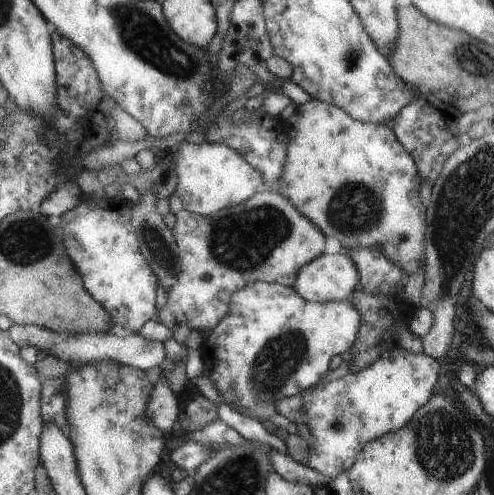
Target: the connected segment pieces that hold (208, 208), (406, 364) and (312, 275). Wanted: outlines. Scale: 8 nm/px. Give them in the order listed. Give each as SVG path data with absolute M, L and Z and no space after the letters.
M184 140L173 152L178 181L174 193L184 201L184 209L193 213L204 217L213 215L220 209L246 202L263 189L262 173L252 168L238 151L229 146L218 143L194 144Z
M400 347L382 351L370 366L322 384L322 380L302 392L307 422L312 436L316 438L308 446L307 464L311 469L332 479L354 464L362 447L383 434L406 426L414 413L433 397L440 361L425 355L413 354Z
M345 251L322 253L305 264L298 273L293 289L307 301L323 303L346 301L359 286L356 264Z

